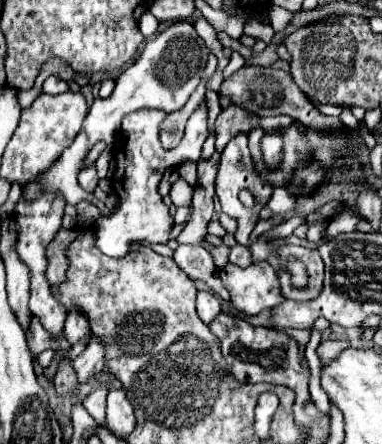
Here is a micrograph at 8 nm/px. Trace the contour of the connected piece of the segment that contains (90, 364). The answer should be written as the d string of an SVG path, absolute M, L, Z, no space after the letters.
M91 337L87 349L73 359L73 369L77 373L79 383L87 383L89 377L99 375L105 367L105 353L103 353L103 345L97 337Z

